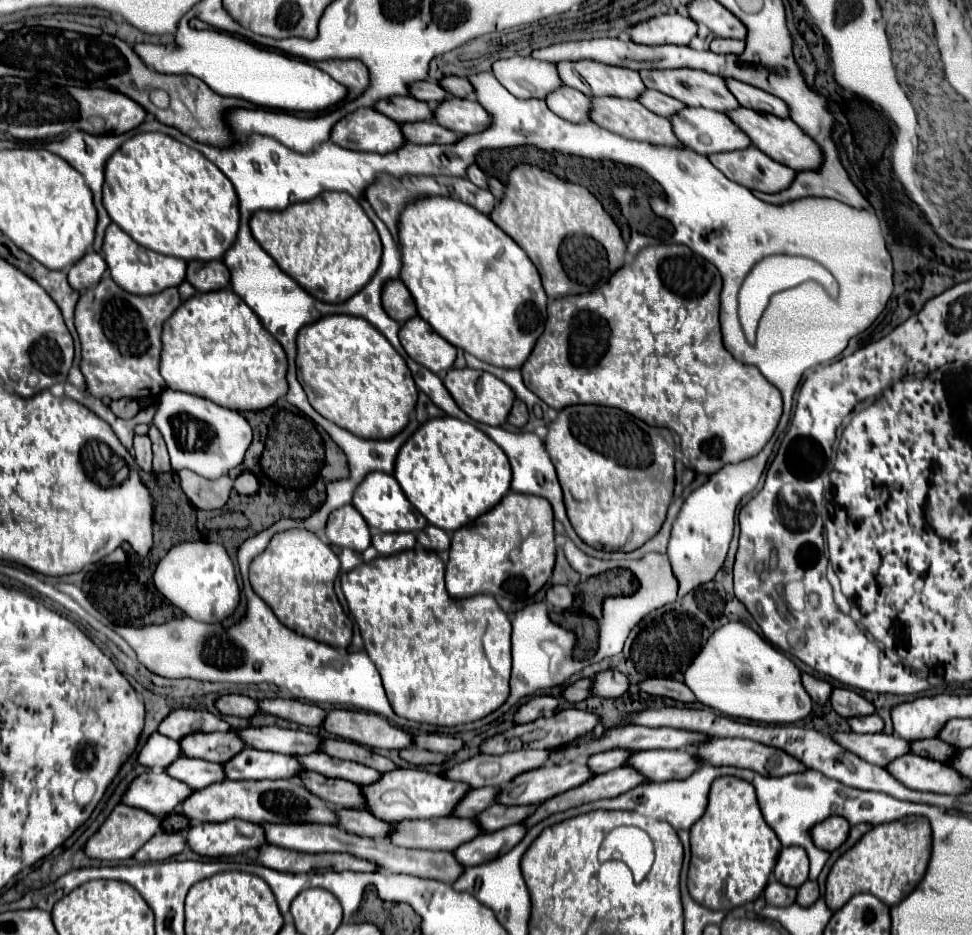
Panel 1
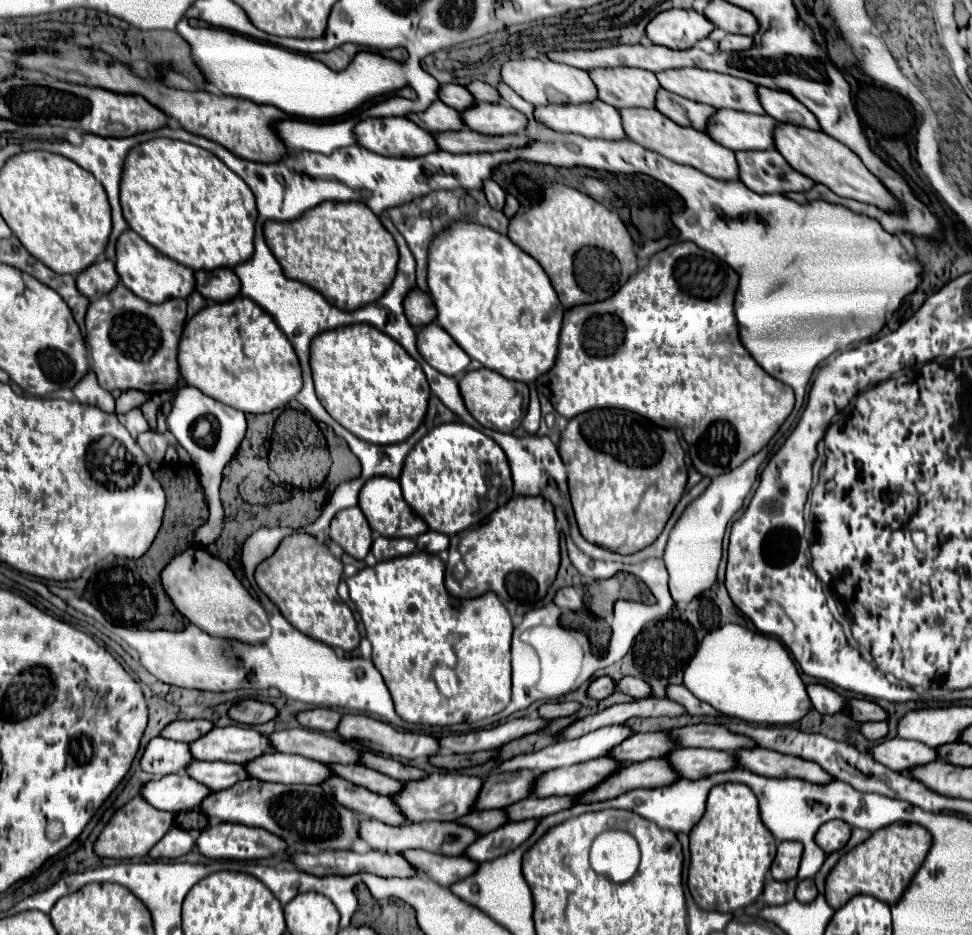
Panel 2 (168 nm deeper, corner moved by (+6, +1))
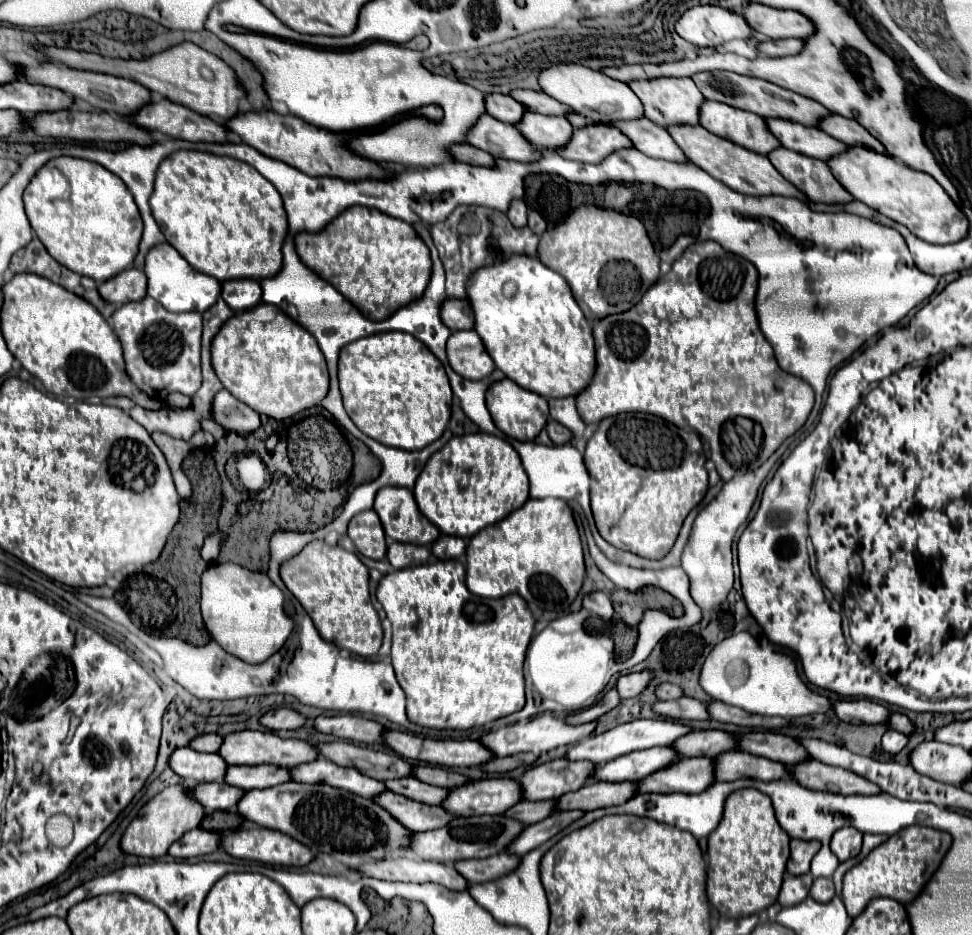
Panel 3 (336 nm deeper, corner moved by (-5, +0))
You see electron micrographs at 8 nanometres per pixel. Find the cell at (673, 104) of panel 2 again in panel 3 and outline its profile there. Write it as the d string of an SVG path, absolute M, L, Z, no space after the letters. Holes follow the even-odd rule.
M703 100L699 106L699 124L713 134L759 154L779 148L779 142L767 132L761 116L721 102Z

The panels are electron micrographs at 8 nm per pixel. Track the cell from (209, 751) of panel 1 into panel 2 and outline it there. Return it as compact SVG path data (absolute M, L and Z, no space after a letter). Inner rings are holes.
M214 727L208 735L190 743L190 751L198 761L228 761L228 763L248 763L264 753L272 751L266 735L244 727Z

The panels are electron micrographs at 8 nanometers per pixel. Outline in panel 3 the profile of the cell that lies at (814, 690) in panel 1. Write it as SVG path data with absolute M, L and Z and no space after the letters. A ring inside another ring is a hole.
M835 700L833 714L849 724L885 724L889 710L873 700Z

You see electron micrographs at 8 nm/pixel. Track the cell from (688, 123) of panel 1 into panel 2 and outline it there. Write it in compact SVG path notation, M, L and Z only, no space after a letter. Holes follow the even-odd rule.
M720 109L710 123L710 137L732 151L774 149L774 131L780 121L770 115Z

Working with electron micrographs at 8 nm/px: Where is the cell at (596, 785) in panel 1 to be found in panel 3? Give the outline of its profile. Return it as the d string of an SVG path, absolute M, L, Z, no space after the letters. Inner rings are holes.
M679 758L667 768L637 782L637 794L647 792L687 792L695 794L713 784L711 758Z

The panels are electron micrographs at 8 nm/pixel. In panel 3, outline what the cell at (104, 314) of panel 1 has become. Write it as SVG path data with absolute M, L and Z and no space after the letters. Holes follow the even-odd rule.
M145 296L139 302L119 306L109 324L123 346L125 372L131 382L151 398L165 398L169 392L193 396L201 386L201 314L167 312L159 302Z

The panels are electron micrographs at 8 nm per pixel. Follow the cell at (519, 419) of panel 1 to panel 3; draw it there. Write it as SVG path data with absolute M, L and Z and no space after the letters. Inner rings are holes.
M549 418L549 422L547 422L545 430L547 430L549 438L553 440L553 444L565 444L565 442L571 440L571 432L569 432L565 426L561 426L559 422L551 420L551 418Z

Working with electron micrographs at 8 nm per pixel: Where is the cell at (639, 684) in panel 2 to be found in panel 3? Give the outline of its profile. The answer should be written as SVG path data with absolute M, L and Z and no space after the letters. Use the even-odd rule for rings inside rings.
M659 684L657 690L655 690L657 700L675 700L675 698L679 698L681 694L683 694L681 688L675 686L675 684Z

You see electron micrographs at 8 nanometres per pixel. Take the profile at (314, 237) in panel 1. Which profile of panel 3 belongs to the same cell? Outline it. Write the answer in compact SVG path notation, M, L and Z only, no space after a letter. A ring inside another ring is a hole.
M351 206L319 232L299 232L295 250L301 262L351 300L367 318L383 320L423 292L431 276L429 248L403 220L379 210Z

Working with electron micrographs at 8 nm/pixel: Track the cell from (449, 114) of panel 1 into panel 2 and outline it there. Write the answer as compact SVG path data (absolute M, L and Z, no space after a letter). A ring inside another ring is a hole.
M476 103L472 109L466 109L462 115L468 129L474 129L484 135L524 133L528 127L526 115L502 103Z

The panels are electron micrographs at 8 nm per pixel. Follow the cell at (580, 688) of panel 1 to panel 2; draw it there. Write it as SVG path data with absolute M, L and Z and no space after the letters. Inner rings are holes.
M598 677L590 683L588 687L588 695L594 699L606 699L608 695L612 695L616 689L616 683L610 677Z

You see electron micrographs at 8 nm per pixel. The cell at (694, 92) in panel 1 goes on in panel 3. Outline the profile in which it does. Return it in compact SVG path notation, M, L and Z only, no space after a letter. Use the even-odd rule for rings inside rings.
M713 70L713 72L699 72L693 74L691 80L697 84L697 88L701 90L701 94L707 100L717 100L747 112L755 112L761 118L787 118L799 124L807 124L807 126L815 126L819 118L827 116L827 108L823 108L821 104L815 104L815 100L807 100L805 96L799 96L797 92L779 88L767 80L759 80L759 78L751 78L751 76L741 76L735 72L725 72L725 70Z

